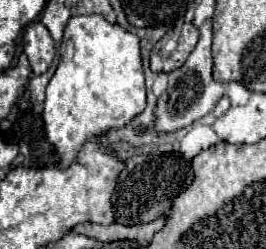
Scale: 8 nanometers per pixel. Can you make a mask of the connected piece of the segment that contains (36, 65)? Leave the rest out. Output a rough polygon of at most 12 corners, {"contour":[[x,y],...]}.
{"contour":[[43,23],[25,29],[23,51],[35,75],[49,69],[55,45]]}

